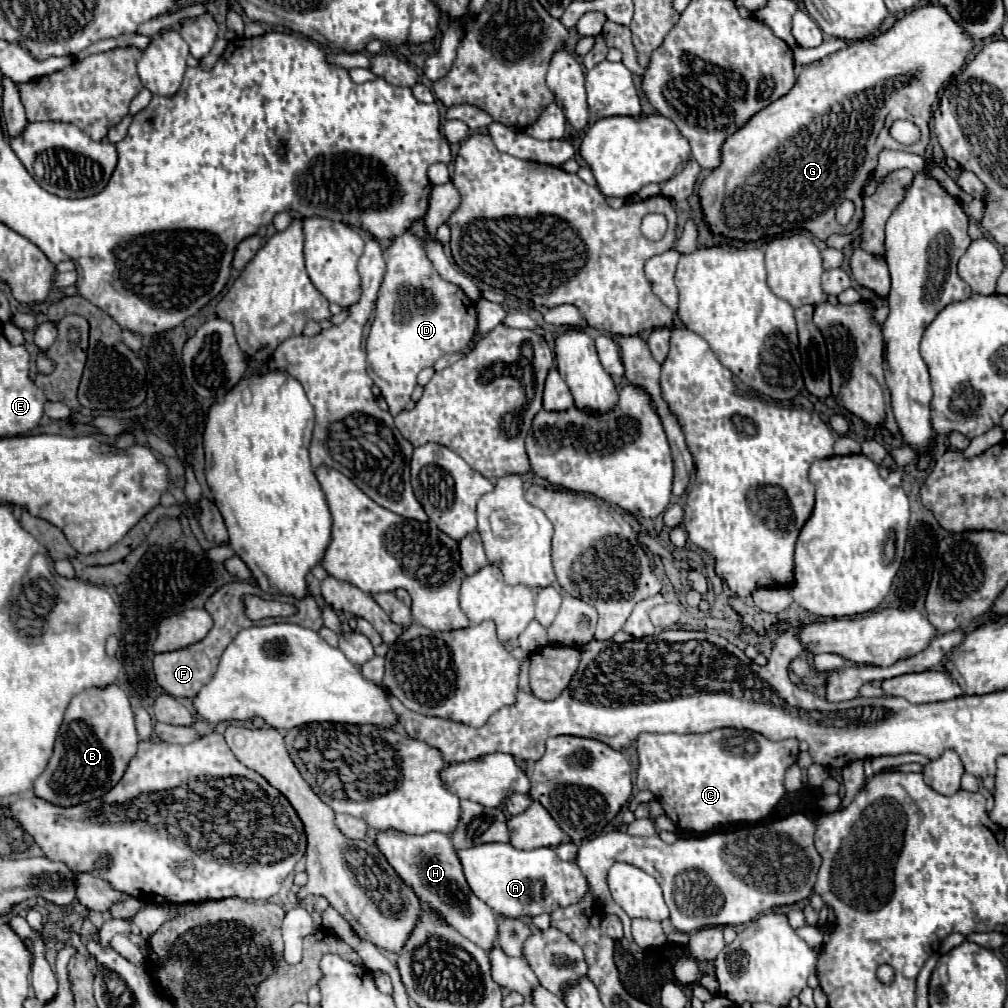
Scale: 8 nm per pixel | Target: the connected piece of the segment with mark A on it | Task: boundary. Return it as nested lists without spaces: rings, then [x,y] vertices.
[[[482,844],[472,846],[470,850],[458,850],[466,880],[470,890],[486,902],[496,914],[506,914],[508,918],[532,918],[542,912],[554,912],[558,906],[570,906],[580,902],[588,892],[588,880],[578,868],[576,862],[564,862],[556,856],[554,848],[536,848],[536,850],[516,850],[510,844]]]

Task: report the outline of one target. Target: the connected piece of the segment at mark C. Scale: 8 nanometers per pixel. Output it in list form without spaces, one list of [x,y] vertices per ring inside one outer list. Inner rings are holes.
[[[716,728],[704,734],[640,734],[636,740],[638,750],[638,776],[636,786],[650,790],[662,804],[666,816],[686,832],[706,834],[714,826],[732,822],[758,822],[772,814],[784,790],[784,772],[798,758],[798,740],[786,738],[772,742],[752,730]]]

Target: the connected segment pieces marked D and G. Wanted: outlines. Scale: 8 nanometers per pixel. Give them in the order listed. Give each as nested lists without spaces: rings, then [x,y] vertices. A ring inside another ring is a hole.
[[[412,232],[392,240],[392,246],[386,248],[386,264],[388,270],[378,292],[376,316],[366,338],[366,364],[368,376],[380,388],[390,414],[398,416],[410,402],[418,372],[434,366],[440,356],[462,350],[476,334],[478,322],[474,302],[470,298],[466,302],[466,294],[458,286],[438,276],[426,258],[422,242]]]
[[[928,4],[922,8],[912,10],[910,14],[906,14],[902,20],[898,20],[888,32],[874,36],[872,40],[858,40],[848,44],[846,48],[818,60],[806,66],[796,66],[796,84],[794,88],[784,94],[782,98],[774,100],[770,106],[762,108],[758,114],[754,114],[742,128],[738,128],[734,134],[730,134],[726,138],[726,142],[722,144],[722,156],[720,156],[720,166],[714,168],[700,184],[698,196],[700,196],[700,208],[704,214],[704,222],[708,224],[712,234],[722,234],[724,238],[734,238],[734,240],[742,240],[742,242],[756,242],[762,238],[772,238],[778,234],[790,234],[790,232],[800,232],[800,230],[808,230],[812,232],[816,238],[826,240],[830,234],[848,234],[852,230],[856,230],[856,226],[862,222],[864,214],[862,214],[862,188],[866,184],[866,180],[872,176],[872,172],[876,170],[878,164],[878,154],[880,150],[902,150],[902,152],[914,152],[914,154],[924,154],[926,146],[930,142],[930,118],[932,118],[932,106],[938,102],[938,92],[944,88],[944,84],[956,76],[968,56],[968,52],[972,50],[974,42],[972,38],[966,38],[966,34],[962,34],[962,28],[946,14],[946,10],[942,10],[942,6],[938,4]],[[894,120],[912,120],[914,124],[920,124],[922,130],[922,140],[914,146],[904,146],[900,142],[896,142],[890,136],[890,126]],[[842,200],[852,200],[856,206],[856,214],[850,220],[850,224],[840,226],[836,222],[836,206]]]

